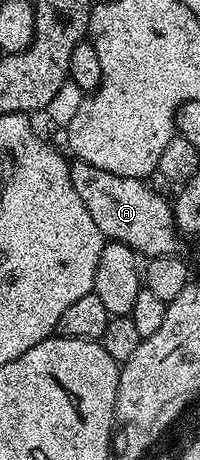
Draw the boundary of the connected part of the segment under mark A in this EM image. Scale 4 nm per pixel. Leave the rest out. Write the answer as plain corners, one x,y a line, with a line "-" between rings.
79,159
70,163
69,177
71,186
75,186
75,194
79,194
83,206
87,206
87,214
91,214
106,241
123,242
145,258
167,256
178,251
179,233
173,223
170,201
165,201
155,189
148,188
144,179
107,174
107,170
99,170
99,166
91,166

